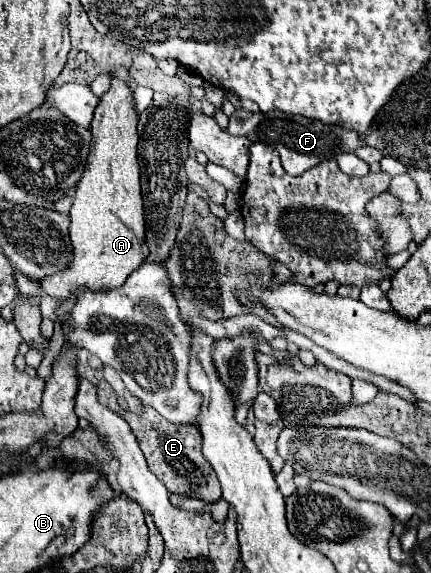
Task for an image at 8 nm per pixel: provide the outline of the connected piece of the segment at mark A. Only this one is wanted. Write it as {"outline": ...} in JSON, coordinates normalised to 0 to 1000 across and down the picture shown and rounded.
{"outline":[[[267,136],[258,157],[220,188],[211,216],[216,248],[197,300],[174,328],[160,408],[169,419],[169,457],[155,471],[90,492],[100,510],[128,524],[155,524],[165,510],[253,506],[281,499],[346,443],[336,426],[336,370],[323,328],[318,286],[318,199],[309,192],[299,143]]]}

